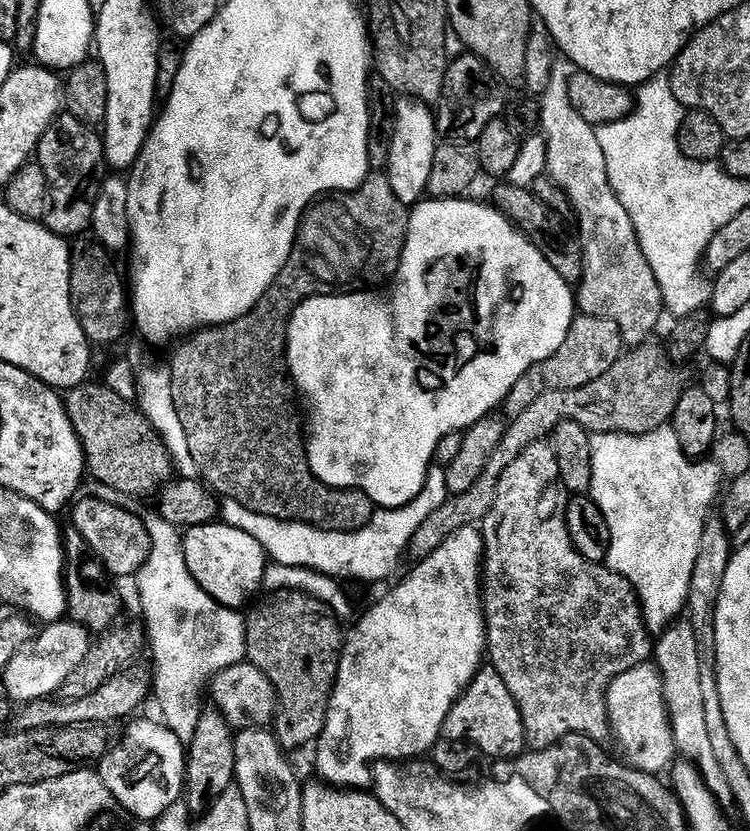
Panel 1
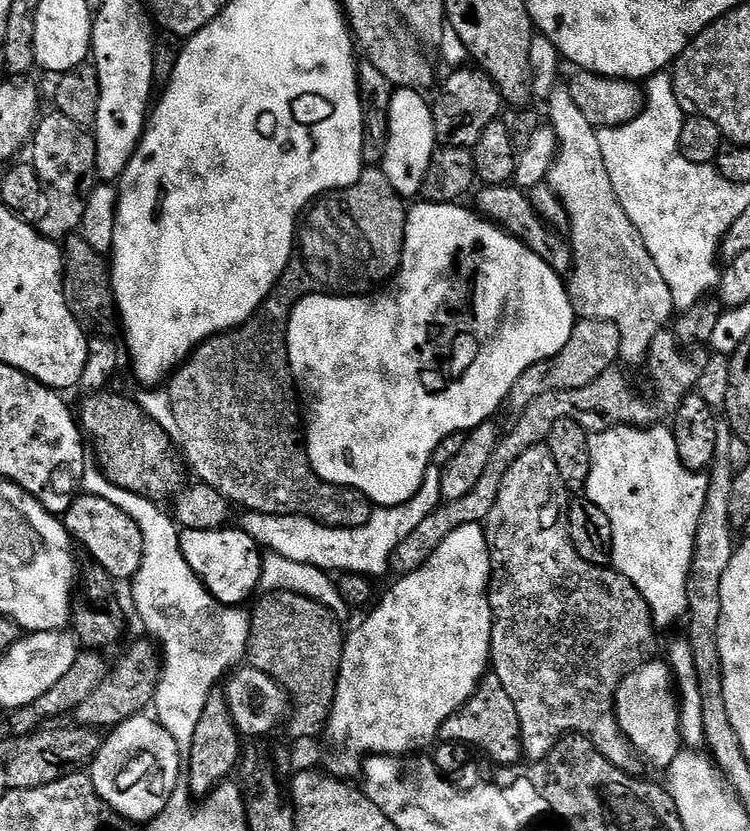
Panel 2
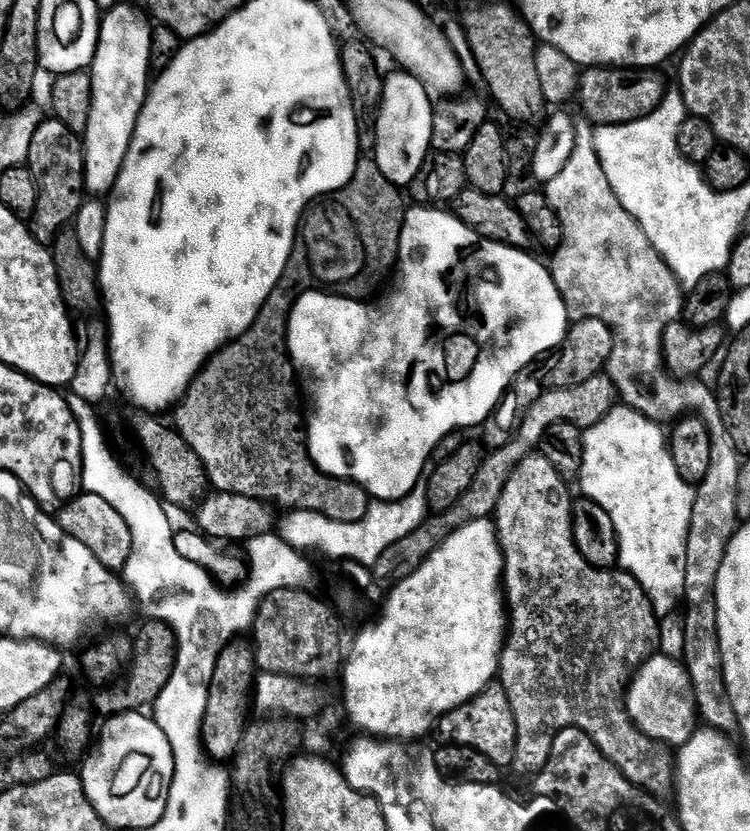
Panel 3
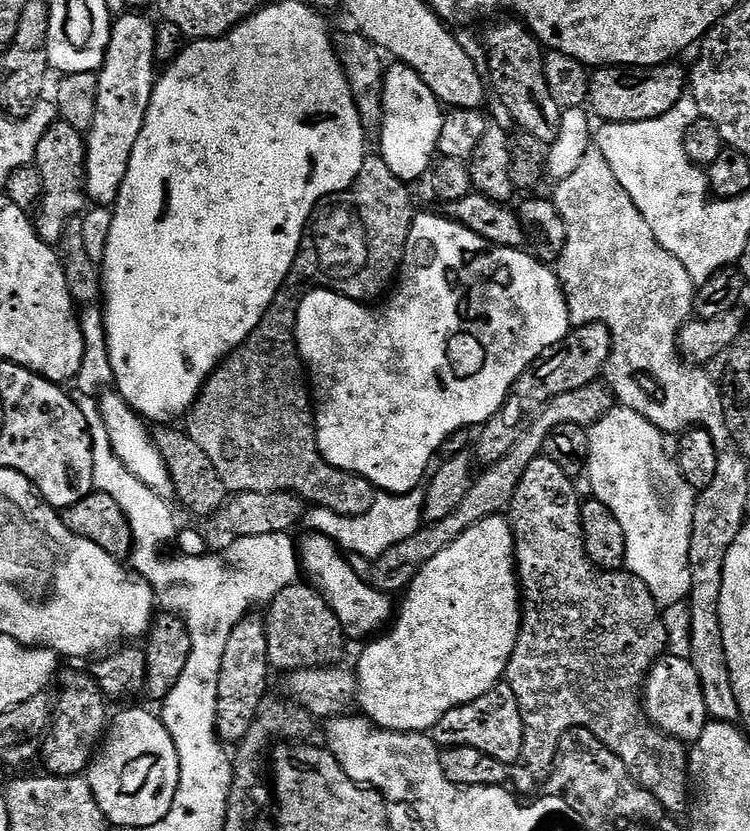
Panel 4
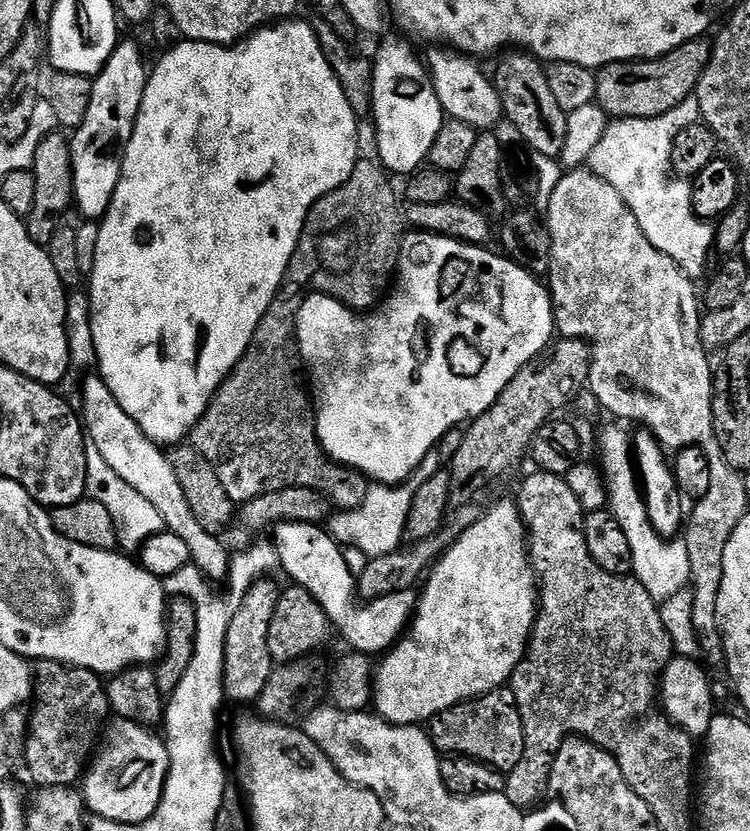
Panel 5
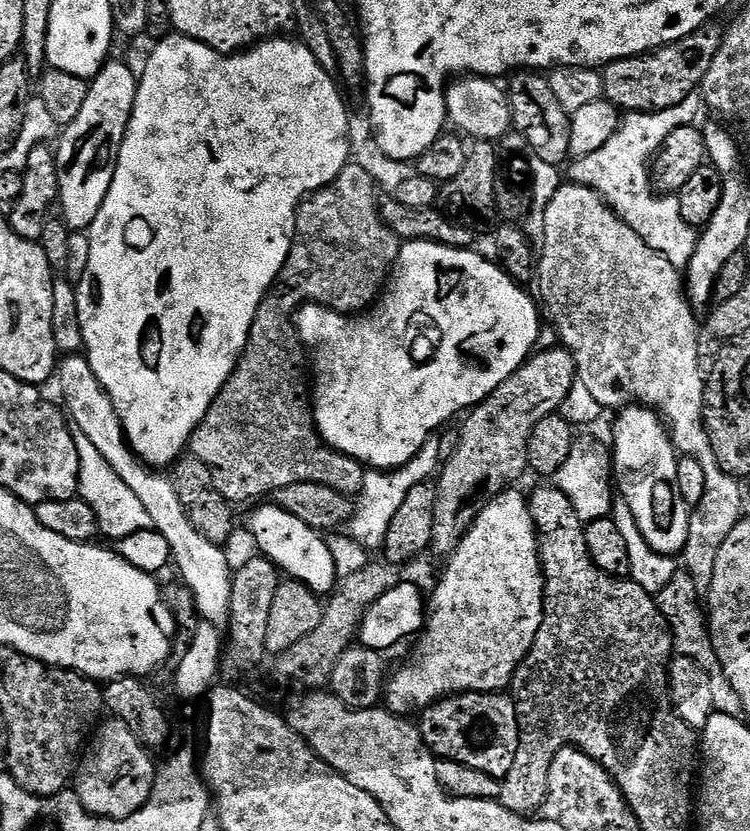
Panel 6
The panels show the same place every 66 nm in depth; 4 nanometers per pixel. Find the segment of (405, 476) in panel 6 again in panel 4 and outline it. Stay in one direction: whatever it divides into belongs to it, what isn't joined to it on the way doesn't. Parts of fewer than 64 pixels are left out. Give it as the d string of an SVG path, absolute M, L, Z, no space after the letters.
M417 490L405 496L393 496L391 493L379 493L376 501L365 516L343 516L334 514L325 508L313 507L307 513L306 524L313 533L333 541L336 547L356 556L377 558L389 551L396 543L412 537L422 526L422 509L425 493Z

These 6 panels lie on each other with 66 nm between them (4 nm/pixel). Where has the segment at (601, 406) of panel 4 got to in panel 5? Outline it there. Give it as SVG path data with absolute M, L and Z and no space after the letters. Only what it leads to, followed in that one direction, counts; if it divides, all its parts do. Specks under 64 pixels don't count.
M466 504L458 509L455 507L445 519L443 527L430 538L415 541L407 552L397 550L390 555L371 557L366 568L357 577L357 595L364 601L370 601L394 592L413 589L421 581L429 566L439 560L474 522L480 520L483 513L483 509L476 504Z

